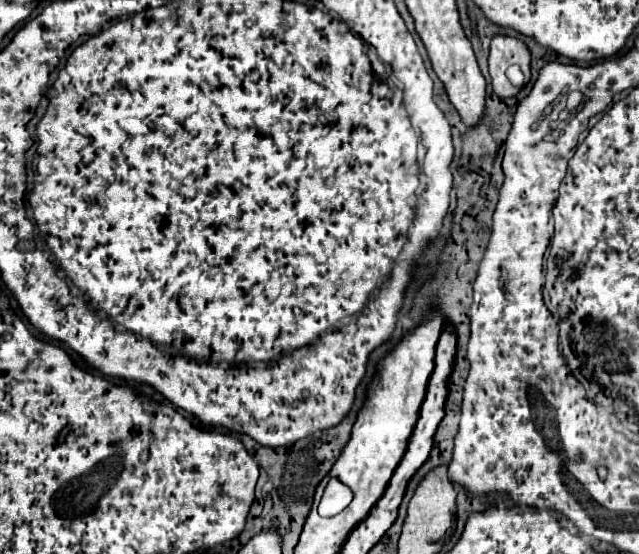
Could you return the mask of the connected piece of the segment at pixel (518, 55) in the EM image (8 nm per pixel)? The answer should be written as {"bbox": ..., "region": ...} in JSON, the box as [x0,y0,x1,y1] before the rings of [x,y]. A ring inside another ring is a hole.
{"bbox":[489,37,529,99],"region":[[[495,37],[491,41],[491,53],[489,53],[489,75],[491,75],[491,85],[493,93],[501,99],[515,97],[519,93],[517,87],[509,83],[505,77],[505,69],[509,65],[519,65],[525,81],[529,81],[529,51],[527,47],[511,37]]]}

